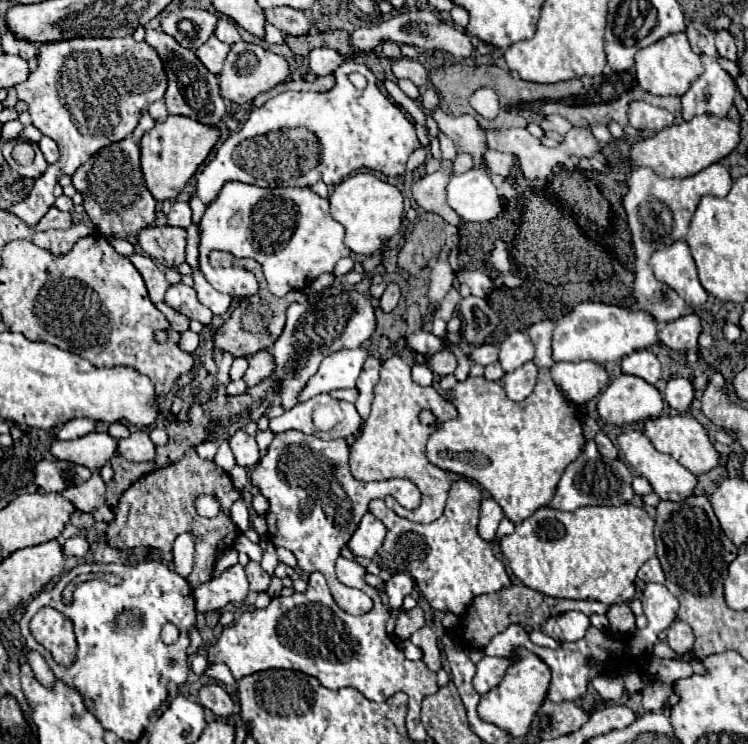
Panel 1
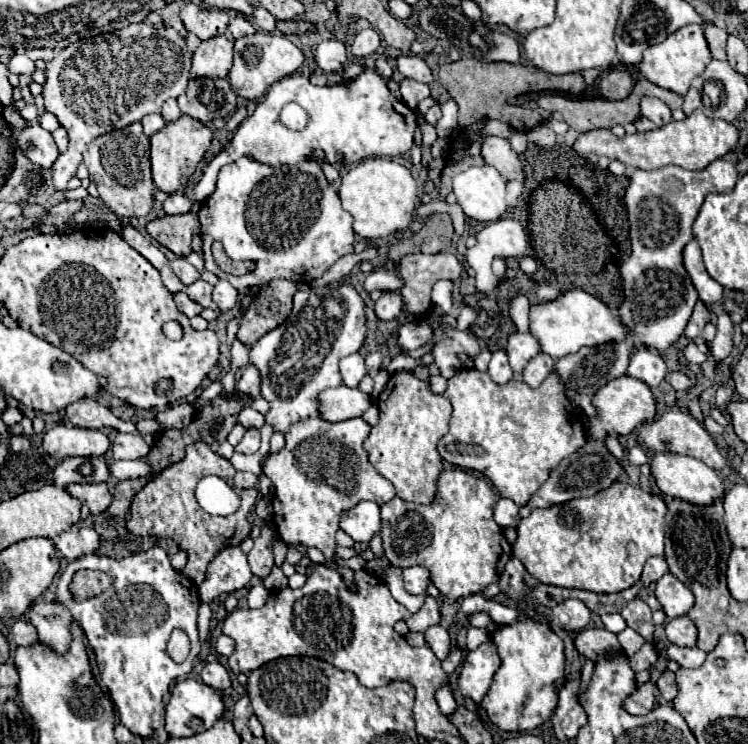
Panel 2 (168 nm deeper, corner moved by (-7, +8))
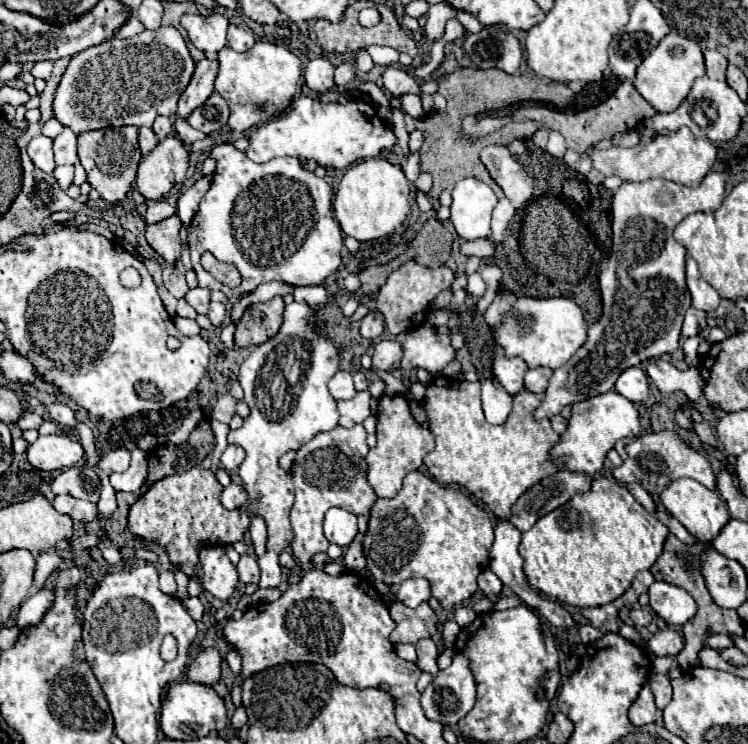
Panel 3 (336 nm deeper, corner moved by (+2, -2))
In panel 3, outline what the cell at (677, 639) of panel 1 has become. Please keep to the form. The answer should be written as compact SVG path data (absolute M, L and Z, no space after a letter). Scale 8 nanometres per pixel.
M660 629L648 639L648 645L656 657L678 655L684 649L684 637L674 629Z

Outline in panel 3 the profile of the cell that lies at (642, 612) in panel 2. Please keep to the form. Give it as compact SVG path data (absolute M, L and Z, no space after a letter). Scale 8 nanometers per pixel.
M641 607L630 611L630 619L634 625L648 625L652 621L652 615L648 611L644 611Z

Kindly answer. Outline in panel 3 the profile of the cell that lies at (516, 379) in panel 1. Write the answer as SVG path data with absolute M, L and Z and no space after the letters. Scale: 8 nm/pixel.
M548 367L528 369L528 371L526 371L526 377L524 377L524 387L526 387L530 393L544 393L550 375L552 375L552 369L548 369Z

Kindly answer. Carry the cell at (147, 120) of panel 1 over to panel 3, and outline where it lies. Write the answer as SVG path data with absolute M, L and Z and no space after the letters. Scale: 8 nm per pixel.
M140 127L138 129L138 143L140 143L140 151L142 155L146 155L148 151L152 151L158 143L158 137L156 133L150 129L150 127Z

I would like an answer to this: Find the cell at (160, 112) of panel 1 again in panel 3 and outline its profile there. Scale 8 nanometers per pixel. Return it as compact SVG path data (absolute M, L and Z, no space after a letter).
M158 115L156 117L156 121L154 121L154 133L160 137L160 139L164 139L164 137L168 137L170 133L172 133L172 119L170 117L162 117L162 115Z

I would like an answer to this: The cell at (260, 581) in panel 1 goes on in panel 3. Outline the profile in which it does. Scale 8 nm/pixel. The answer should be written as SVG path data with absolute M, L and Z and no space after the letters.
M242 555L236 569L238 569L240 581L244 581L244 583L258 583L260 581L260 569L258 569L258 561L254 555Z

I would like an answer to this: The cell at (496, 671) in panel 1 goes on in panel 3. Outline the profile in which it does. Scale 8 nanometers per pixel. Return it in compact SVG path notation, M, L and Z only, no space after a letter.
M456 653L452 665L446 671L438 671L436 679L422 693L422 707L428 719L440 721L442 725L456 725L474 707L474 701L476 701L476 681L470 671L470 661L462 653Z

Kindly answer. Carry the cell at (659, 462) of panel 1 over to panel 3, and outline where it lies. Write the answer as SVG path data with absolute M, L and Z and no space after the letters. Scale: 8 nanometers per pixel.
M680 477L676 481L672 481L662 493L660 493L660 503L666 507L666 511L676 517L696 539L714 539L720 529L726 525L726 521L730 519L728 515L728 507L726 503L722 501L722 497L704 487L702 483L694 481L694 479L688 479L688 477Z

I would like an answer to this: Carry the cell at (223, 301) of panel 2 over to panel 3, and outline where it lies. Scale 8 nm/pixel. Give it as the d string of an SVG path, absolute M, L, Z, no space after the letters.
M212 301L210 311L208 311L208 319L212 321L212 325L220 327L224 323L224 317L226 317L226 305L220 301Z

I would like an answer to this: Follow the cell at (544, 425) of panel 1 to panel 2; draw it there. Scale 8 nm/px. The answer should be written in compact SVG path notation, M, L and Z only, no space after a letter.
M477 369L457 371L449 379L445 391L445 397L453 405L453 415L449 421L449 433L439 439L439 455L451 465L481 471L491 479L501 497L513 499L519 507L523 507L539 485L547 481L551 469L585 445L583 421L579 413L575 417L575 409L563 391L565 389L557 373L551 373L537 389L531 389L519 379L511 379L507 385L497 385L491 381L489 373L481 373Z

